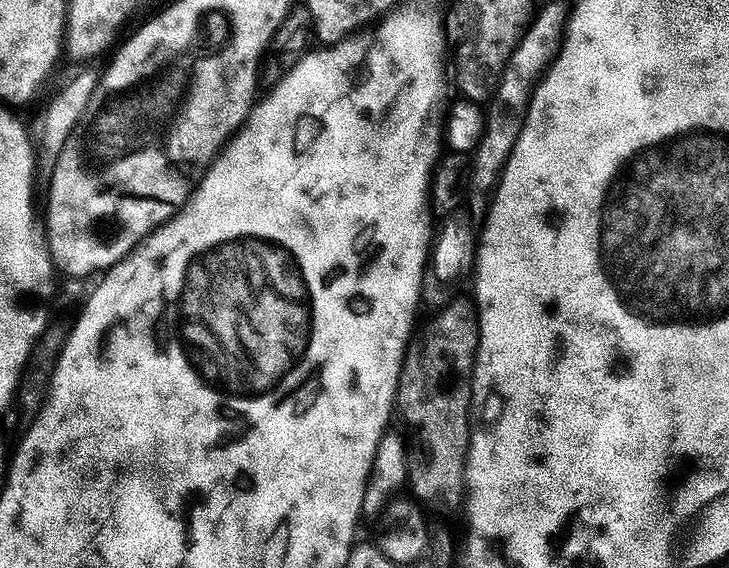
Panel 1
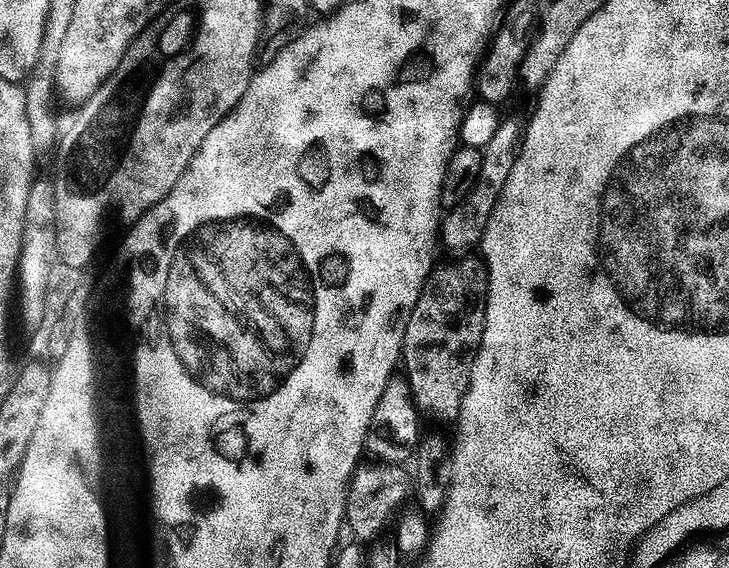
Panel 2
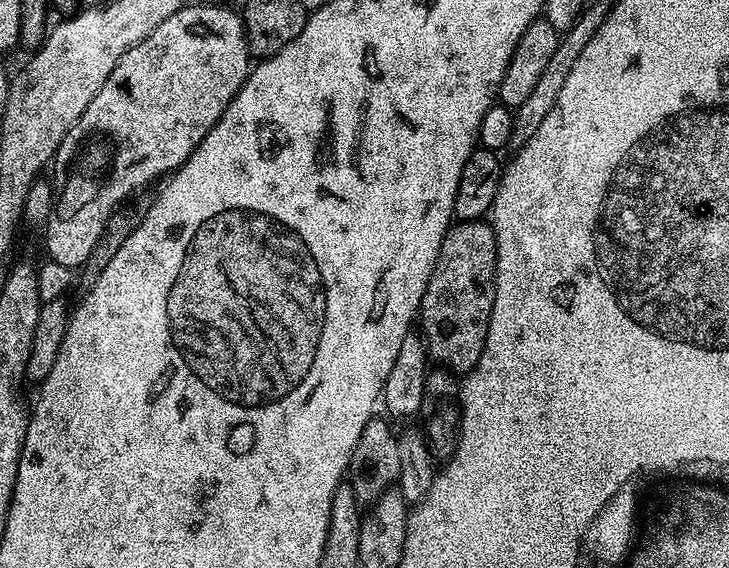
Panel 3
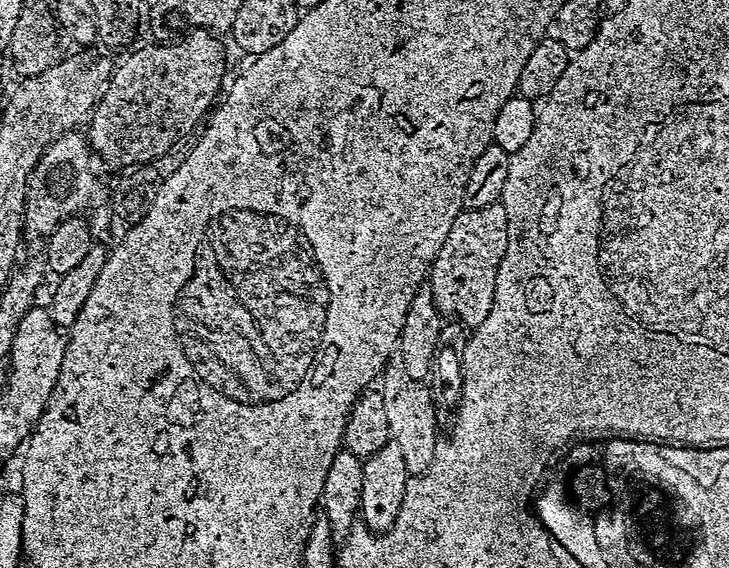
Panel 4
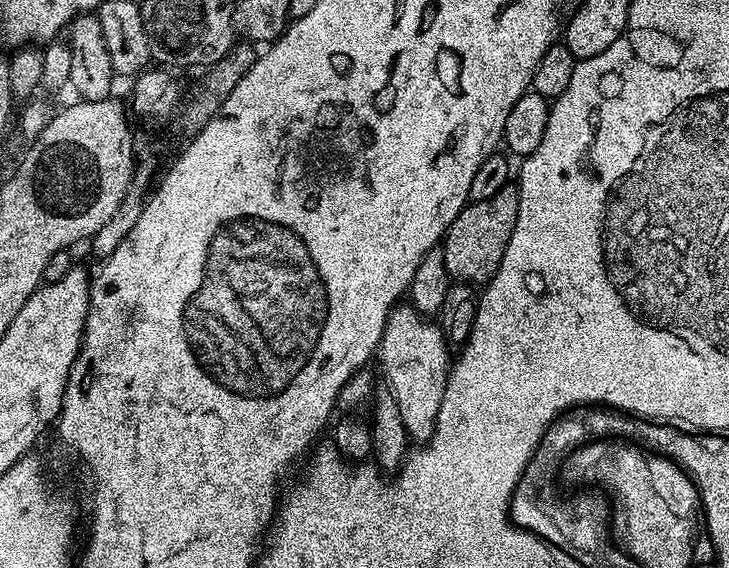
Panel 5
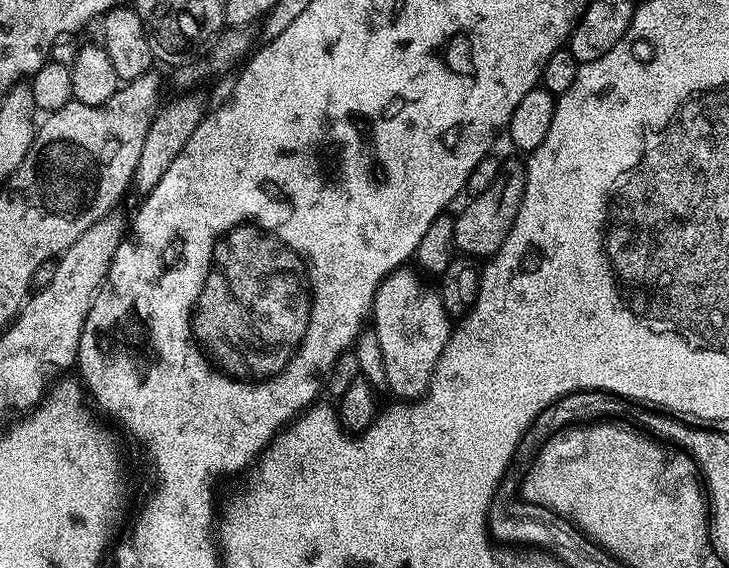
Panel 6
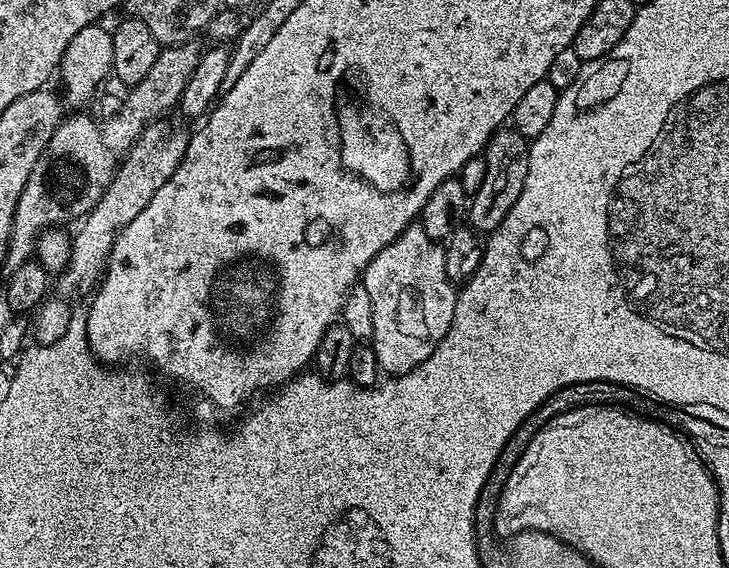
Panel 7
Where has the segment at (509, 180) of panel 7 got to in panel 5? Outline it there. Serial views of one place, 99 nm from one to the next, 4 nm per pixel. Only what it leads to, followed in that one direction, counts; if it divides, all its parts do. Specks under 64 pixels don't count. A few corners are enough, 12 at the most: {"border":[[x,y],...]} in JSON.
{"border":[[519,187],[464,205],[442,241],[453,281],[494,278]]}

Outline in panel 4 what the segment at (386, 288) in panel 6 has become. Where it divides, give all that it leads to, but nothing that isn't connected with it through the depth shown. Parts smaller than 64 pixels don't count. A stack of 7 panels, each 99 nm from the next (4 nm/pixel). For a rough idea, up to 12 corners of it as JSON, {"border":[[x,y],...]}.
{"border":[[382,373],[391,440],[409,477],[432,471],[436,416],[431,388]]}

